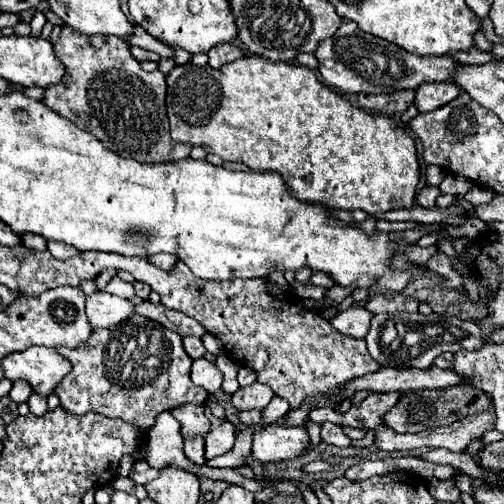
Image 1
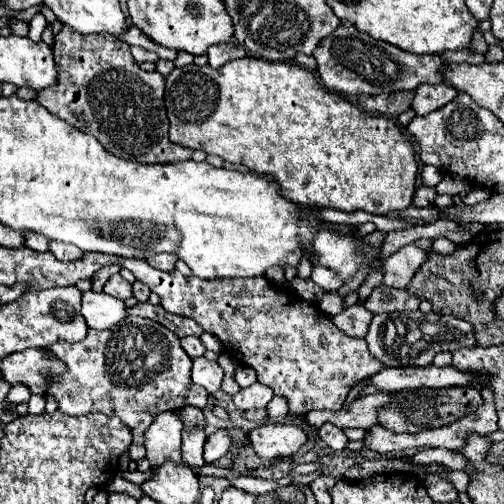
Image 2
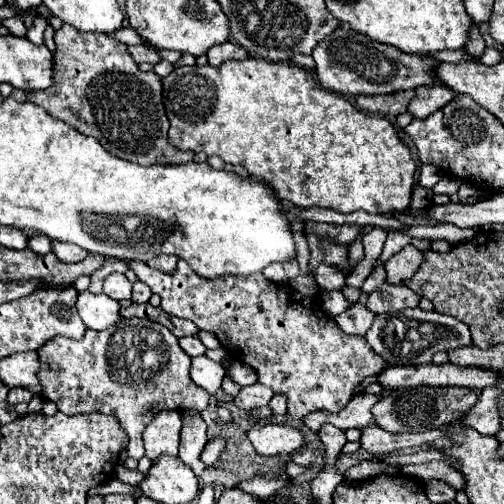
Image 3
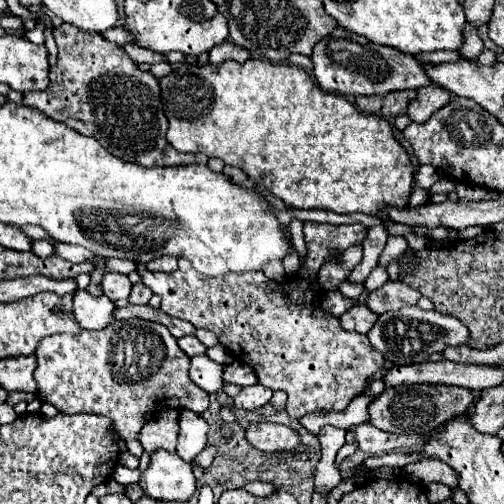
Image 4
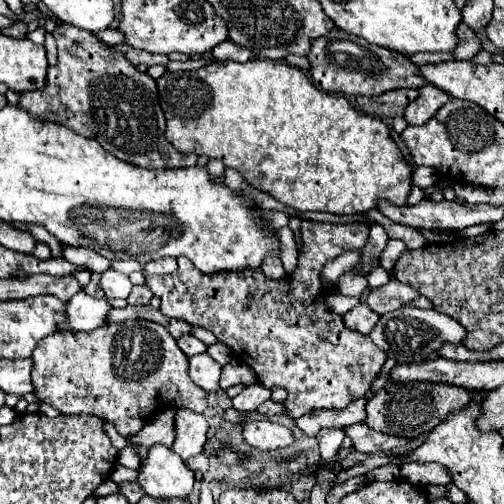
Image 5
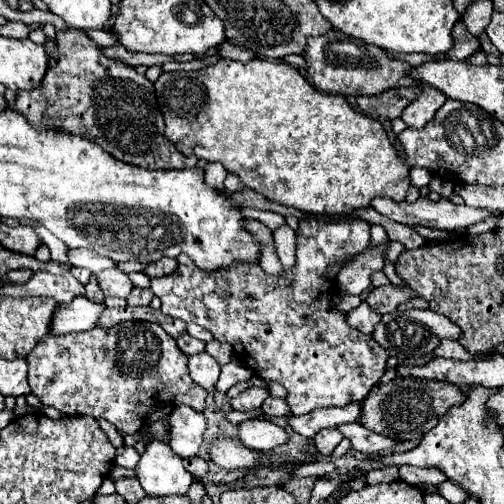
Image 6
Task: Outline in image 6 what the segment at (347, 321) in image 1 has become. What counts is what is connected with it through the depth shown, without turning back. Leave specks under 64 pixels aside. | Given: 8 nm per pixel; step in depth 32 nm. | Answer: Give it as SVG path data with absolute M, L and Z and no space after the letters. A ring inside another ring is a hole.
M362 302L358 308L354 308L346 314L346 322L348 322L348 326L360 330L362 334L370 334L374 330L374 326L380 322L380 314L376 314L366 302Z

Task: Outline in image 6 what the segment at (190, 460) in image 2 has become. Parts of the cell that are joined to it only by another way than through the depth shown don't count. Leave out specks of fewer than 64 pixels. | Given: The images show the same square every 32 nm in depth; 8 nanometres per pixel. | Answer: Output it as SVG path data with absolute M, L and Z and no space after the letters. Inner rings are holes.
M176 406L170 416L170 448L180 458L196 456L204 442L204 430L206 418L200 412L188 406Z

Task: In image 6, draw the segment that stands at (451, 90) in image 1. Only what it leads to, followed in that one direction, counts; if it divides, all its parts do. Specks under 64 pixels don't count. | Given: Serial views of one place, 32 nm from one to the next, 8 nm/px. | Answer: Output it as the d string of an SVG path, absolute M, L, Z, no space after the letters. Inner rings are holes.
M428 84L422 88L422 94L402 112L402 120L412 128L422 128L426 122L434 118L434 112L446 102L448 98Z

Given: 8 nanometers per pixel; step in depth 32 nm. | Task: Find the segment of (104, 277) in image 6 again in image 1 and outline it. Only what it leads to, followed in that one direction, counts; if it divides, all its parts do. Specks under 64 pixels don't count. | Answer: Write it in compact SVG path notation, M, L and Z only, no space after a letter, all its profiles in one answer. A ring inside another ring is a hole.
M114 276L114 278L108 282L106 292L108 292L108 294L116 294L116 296L120 296L120 298L132 298L132 296L134 296L134 286L132 286L130 282L124 282L124 280L120 280L118 276Z

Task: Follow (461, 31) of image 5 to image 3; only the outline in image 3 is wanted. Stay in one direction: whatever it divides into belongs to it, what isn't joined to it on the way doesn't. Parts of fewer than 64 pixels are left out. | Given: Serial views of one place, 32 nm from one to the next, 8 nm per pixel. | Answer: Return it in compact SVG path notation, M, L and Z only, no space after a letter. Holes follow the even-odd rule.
M474 26L474 28L470 30L470 40L468 40L468 44L466 44L466 52L468 52L470 56L482 56L484 50L486 50L486 42L484 42L484 38L480 36L478 26Z

